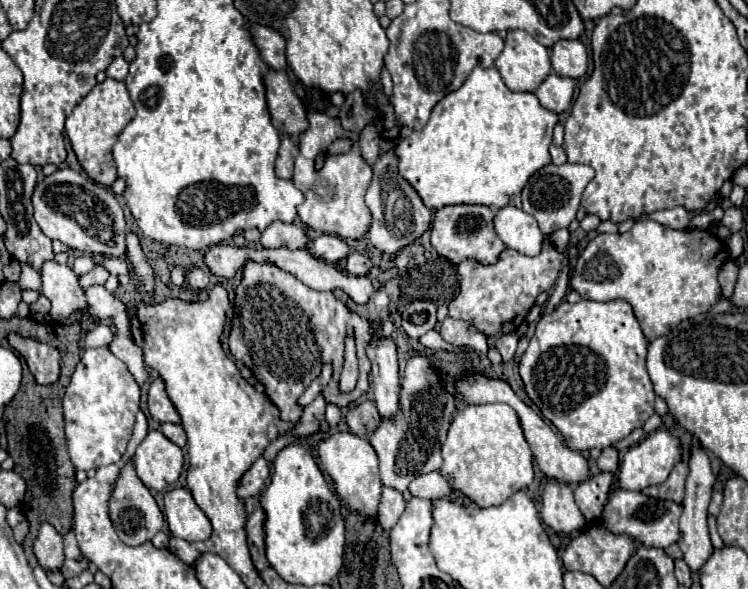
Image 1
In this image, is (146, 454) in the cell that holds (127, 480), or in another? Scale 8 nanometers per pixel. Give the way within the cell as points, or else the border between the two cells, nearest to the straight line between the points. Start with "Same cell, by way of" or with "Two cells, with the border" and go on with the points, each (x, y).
Two cells, with the border (133, 459), (133, 463), (138, 478), (142, 480), (142, 482), (149, 488), (150, 491)

